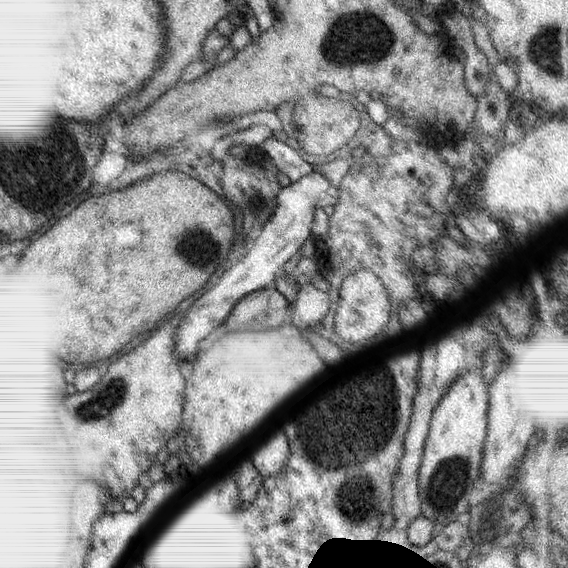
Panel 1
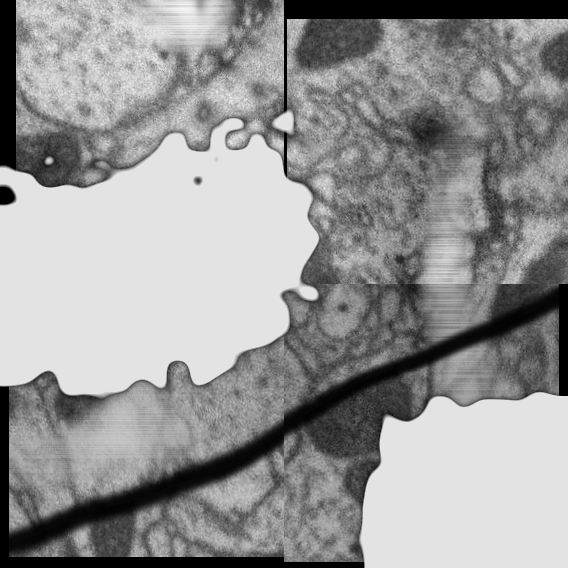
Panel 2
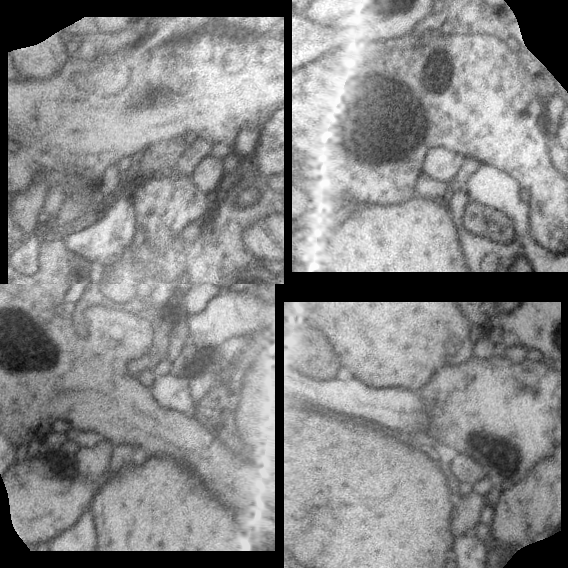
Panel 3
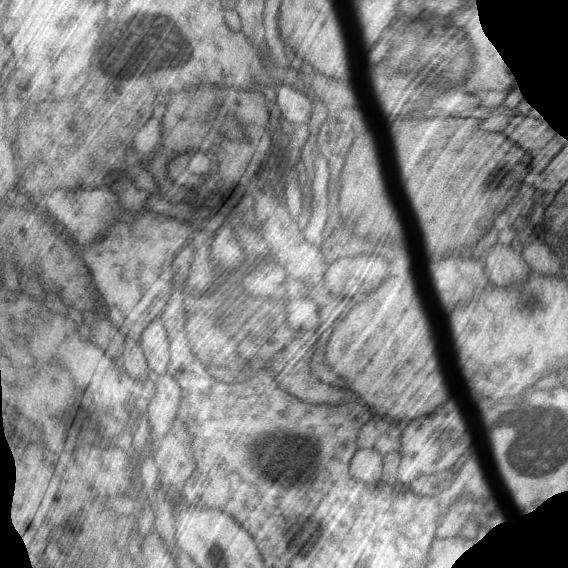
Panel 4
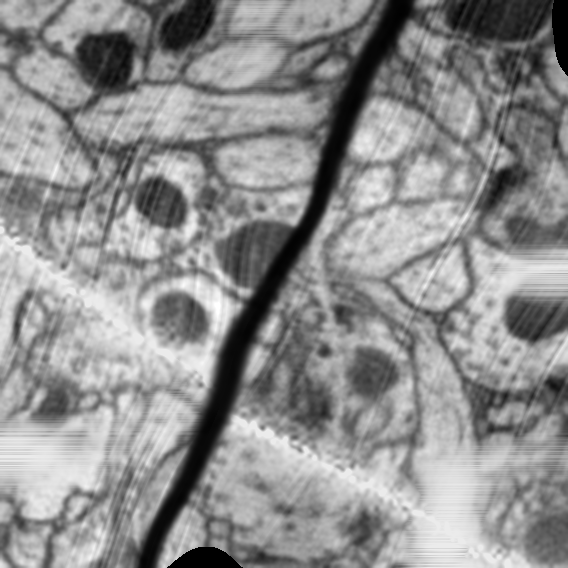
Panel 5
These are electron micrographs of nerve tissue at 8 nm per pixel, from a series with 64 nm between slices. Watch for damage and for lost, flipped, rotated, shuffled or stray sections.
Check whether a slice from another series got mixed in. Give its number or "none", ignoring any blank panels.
5

